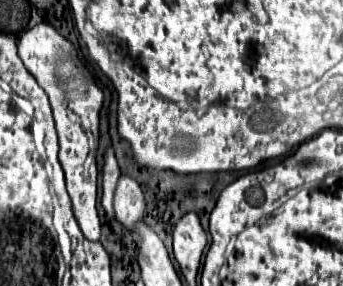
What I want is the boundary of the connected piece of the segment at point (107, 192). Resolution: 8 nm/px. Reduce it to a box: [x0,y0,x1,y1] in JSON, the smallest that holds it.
[101,146,121,216]

